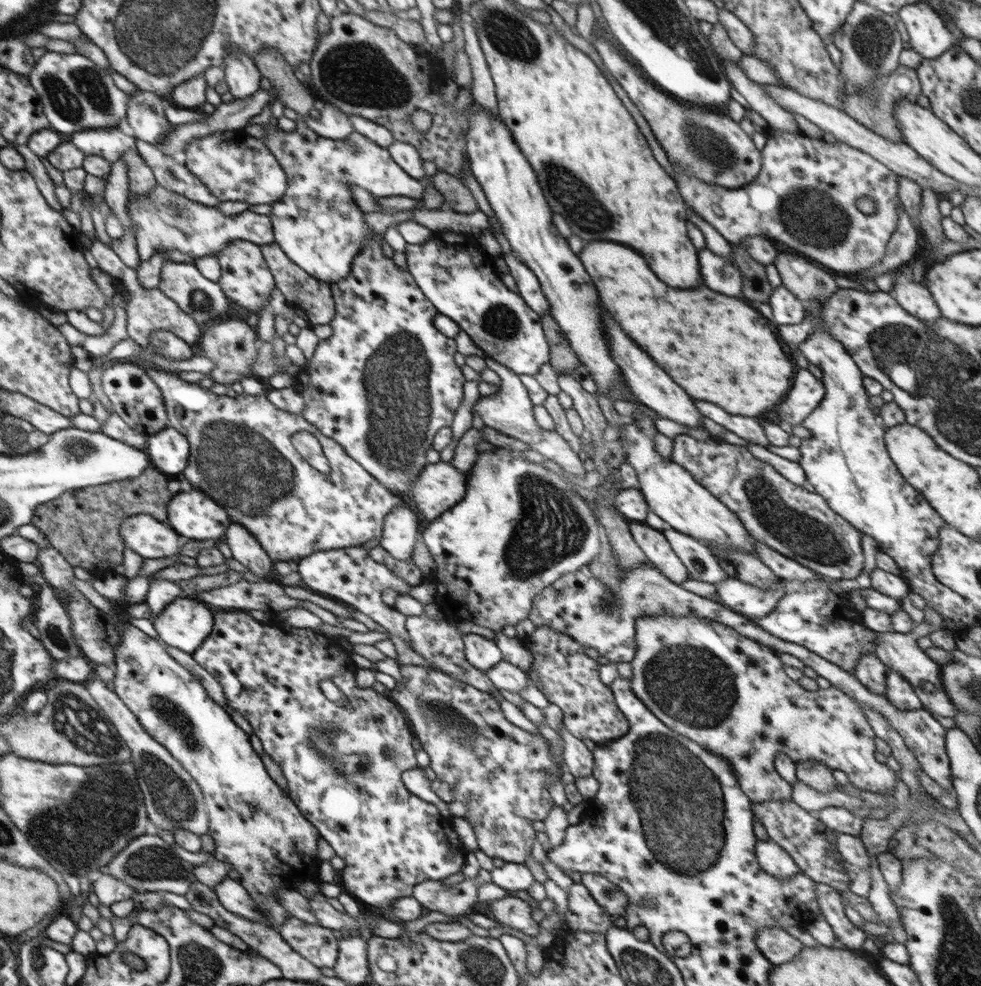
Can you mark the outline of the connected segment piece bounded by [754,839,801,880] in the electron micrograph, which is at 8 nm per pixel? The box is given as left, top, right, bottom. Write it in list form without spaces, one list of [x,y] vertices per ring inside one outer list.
[[[758,839],[754,846],[754,854],[761,868],[780,880],[787,880],[801,872],[794,860],[772,840]]]

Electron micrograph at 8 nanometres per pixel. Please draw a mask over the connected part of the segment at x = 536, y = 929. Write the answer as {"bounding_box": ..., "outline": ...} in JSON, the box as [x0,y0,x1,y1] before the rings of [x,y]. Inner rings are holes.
{"bounding_box":[489,894,541,938],"outline":[[[514,894],[489,902],[489,907],[490,914],[494,916],[493,920],[502,926],[509,926],[532,938],[540,933],[541,928],[532,918],[531,907]]]}

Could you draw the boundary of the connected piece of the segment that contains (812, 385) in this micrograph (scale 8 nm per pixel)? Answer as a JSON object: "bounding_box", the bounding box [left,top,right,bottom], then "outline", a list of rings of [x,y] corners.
{"bounding_box":[778,370,825,426],"outline":[[[800,370],[794,376],[792,390],[788,396],[778,404],[778,418],[788,422],[791,426],[800,425],[801,422],[816,408],[825,395],[822,380],[815,378],[808,370]]]}

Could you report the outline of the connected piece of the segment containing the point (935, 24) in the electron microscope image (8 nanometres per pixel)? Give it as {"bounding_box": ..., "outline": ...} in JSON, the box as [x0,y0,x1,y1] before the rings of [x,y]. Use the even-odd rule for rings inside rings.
{"bounding_box":[898,3,955,59],"outline":[[[928,3],[907,4],[898,12],[908,31],[909,47],[924,59],[943,55],[955,40],[942,17]]]}

